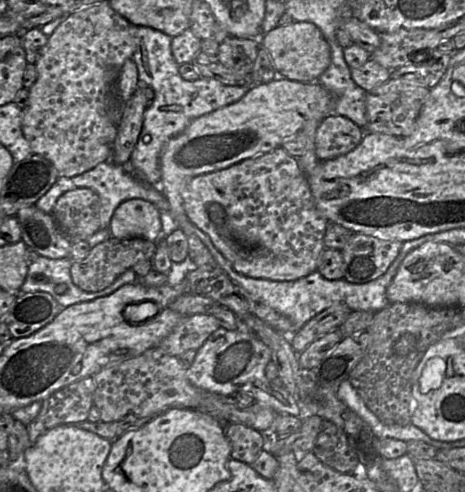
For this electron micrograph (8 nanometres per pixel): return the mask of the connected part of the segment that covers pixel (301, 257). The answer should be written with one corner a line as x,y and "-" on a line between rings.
281,147
268,153
243,160
228,168
193,177
187,182
182,191
182,199
185,214
190,222
210,238
215,248
228,260
232,268
239,274
273,281
293,281
317,270
320,254
326,249
324,245
324,235
329,222
315,206
307,176
301,169
298,159
291,157

